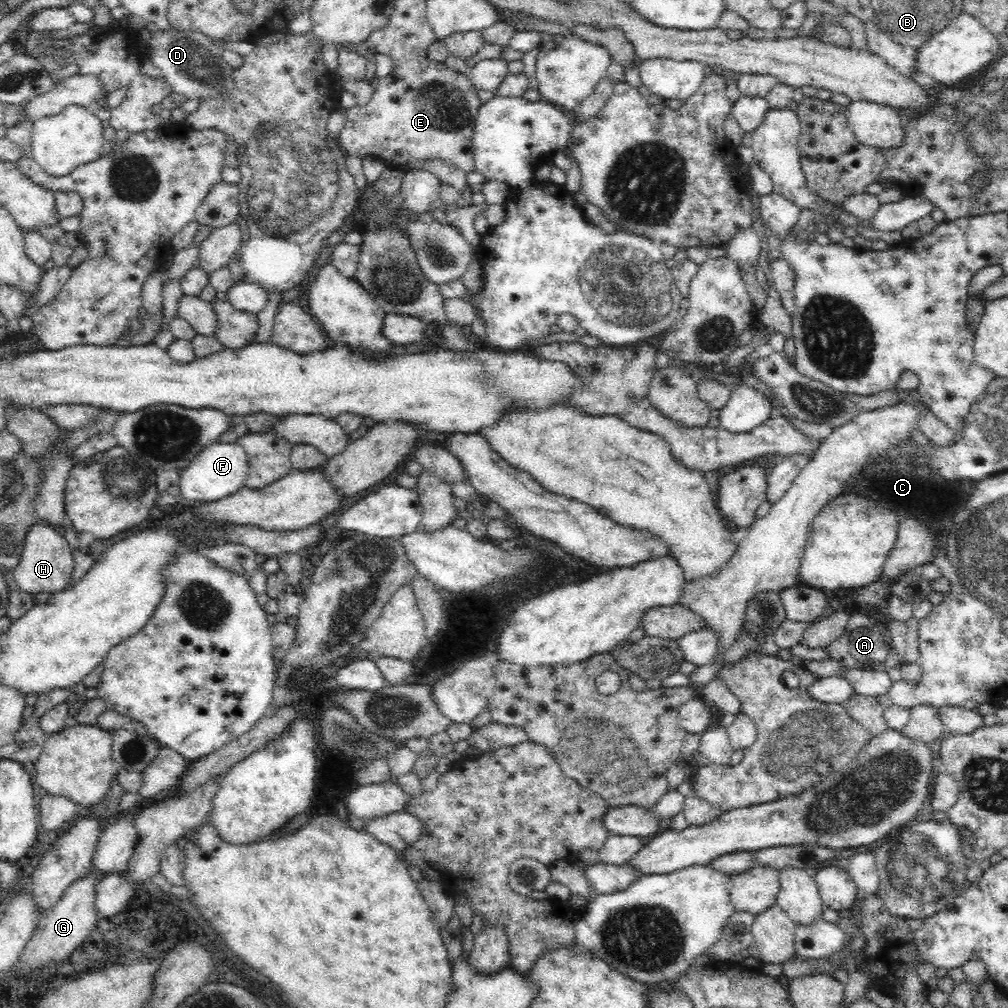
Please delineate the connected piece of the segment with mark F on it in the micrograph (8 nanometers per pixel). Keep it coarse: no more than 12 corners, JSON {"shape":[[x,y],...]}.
{"shape":[[238,443],[206,446],[179,474],[184,500],[236,494],[249,474]]}

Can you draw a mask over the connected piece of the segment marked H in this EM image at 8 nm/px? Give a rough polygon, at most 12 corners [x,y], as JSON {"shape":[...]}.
{"shape":[[38,521],[26,532],[16,585],[32,596],[71,586],[73,551]]}

